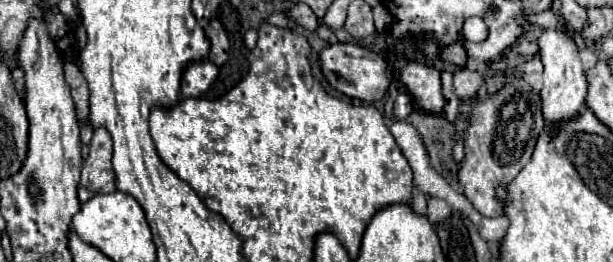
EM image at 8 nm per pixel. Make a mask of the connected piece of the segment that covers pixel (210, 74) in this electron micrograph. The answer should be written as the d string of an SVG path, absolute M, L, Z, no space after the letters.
M194 62L186 68L182 76L182 96L184 98L200 98L208 92L218 76L218 68L210 62Z

